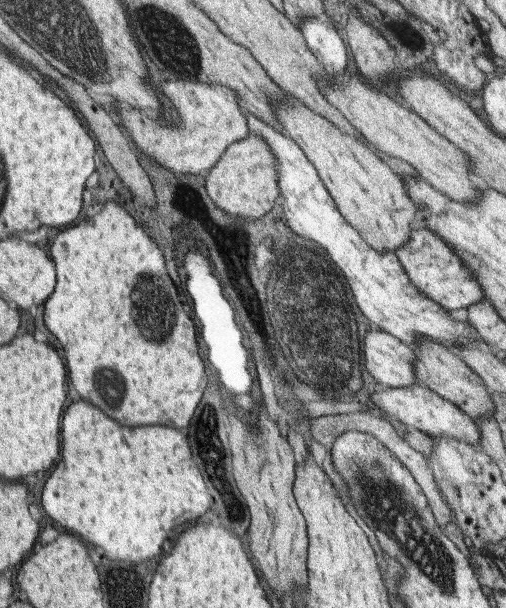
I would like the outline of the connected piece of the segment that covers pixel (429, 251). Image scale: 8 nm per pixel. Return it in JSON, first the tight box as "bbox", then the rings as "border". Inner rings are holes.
{"bbox":[395,226,486,311],"border":[[[424,226],[411,233],[411,241],[403,247],[399,247],[395,253],[399,262],[406,268],[407,276],[411,282],[431,300],[441,304],[446,311],[461,308],[469,308],[474,303],[486,299],[483,287],[478,283],[475,274],[469,270],[469,266],[461,260],[461,256],[443,240],[441,234]]]}

